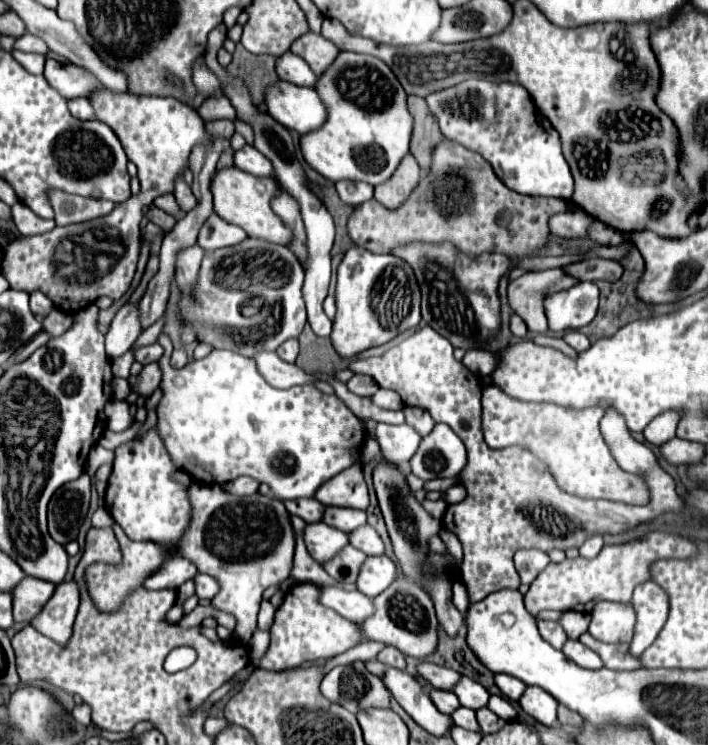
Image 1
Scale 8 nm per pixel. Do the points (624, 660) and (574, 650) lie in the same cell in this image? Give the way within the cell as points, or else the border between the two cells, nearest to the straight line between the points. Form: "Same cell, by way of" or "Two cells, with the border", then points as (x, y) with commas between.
Two cells, with the border (579, 640), (583, 645), (586, 645), (599, 655), (604, 668)

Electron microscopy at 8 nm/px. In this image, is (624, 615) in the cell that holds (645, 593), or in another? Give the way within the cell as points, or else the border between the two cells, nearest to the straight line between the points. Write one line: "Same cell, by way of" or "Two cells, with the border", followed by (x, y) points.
Two cells, with the border (631, 602), (633, 604), (633, 609), (635, 610), (636, 615), (634, 635), (631, 643)

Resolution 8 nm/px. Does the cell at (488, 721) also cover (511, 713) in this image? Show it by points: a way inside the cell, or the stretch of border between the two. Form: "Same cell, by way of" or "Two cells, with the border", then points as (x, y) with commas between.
Two cells, with the border (487, 706), (491, 711), (493, 711), (493, 713), (495, 713), (495, 715), (497, 715), (497, 717), (501, 717), (501, 719), (504, 719), (506, 722)

